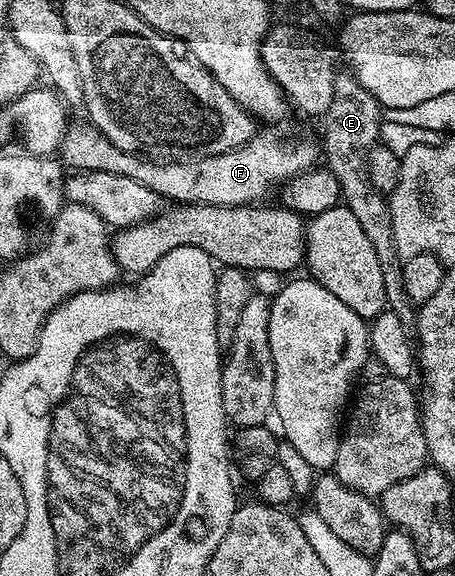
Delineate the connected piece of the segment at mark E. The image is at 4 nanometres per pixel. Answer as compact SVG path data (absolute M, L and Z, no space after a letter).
M347 75L341 83L333 87L333 99L329 107L321 114L323 121L323 141L321 153L325 158L325 167L339 184L342 204L346 205L365 235L369 235L369 243L373 243L373 251L377 251L377 263L381 263L381 279L385 279L385 295L387 309L401 319L408 327L417 321L417 309L405 295L405 283L402 279L403 267L401 258L395 254L393 247L393 223L389 201L378 189L372 187L367 179L367 153L379 141L379 127L384 122L384 110L377 98L369 95L365 87L361 87L354 77Z

